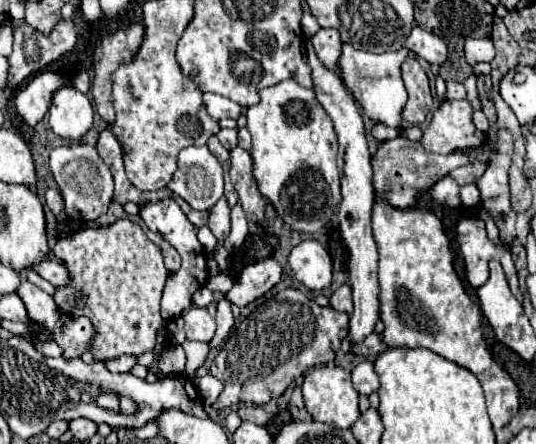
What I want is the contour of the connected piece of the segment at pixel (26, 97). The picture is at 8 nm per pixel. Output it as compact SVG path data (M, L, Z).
M44 71L40 75L36 75L28 85L26 89L22 89L18 95L16 95L16 111L20 113L20 117L30 125L34 127L38 121L42 121L42 117L48 113L48 107L50 107L50 99L52 99L52 93L56 89L60 89L62 85L66 85L68 81L64 77L60 77L58 73L50 73L50 71Z

